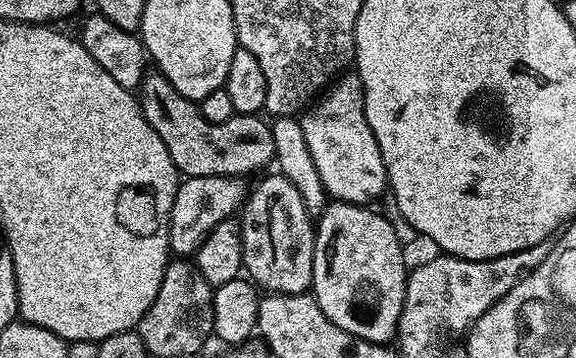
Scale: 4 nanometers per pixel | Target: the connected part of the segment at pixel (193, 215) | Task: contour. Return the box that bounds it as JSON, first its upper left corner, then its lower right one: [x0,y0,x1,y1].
[169,177,247,257]

